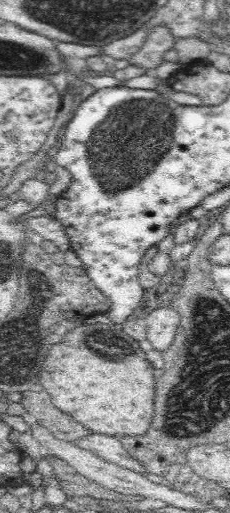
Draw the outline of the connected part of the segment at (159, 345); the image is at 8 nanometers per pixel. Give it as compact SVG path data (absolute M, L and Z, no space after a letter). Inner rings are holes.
M163 305L144 313L140 321L146 327L146 339L153 349L161 351L174 340L179 314L171 307Z

